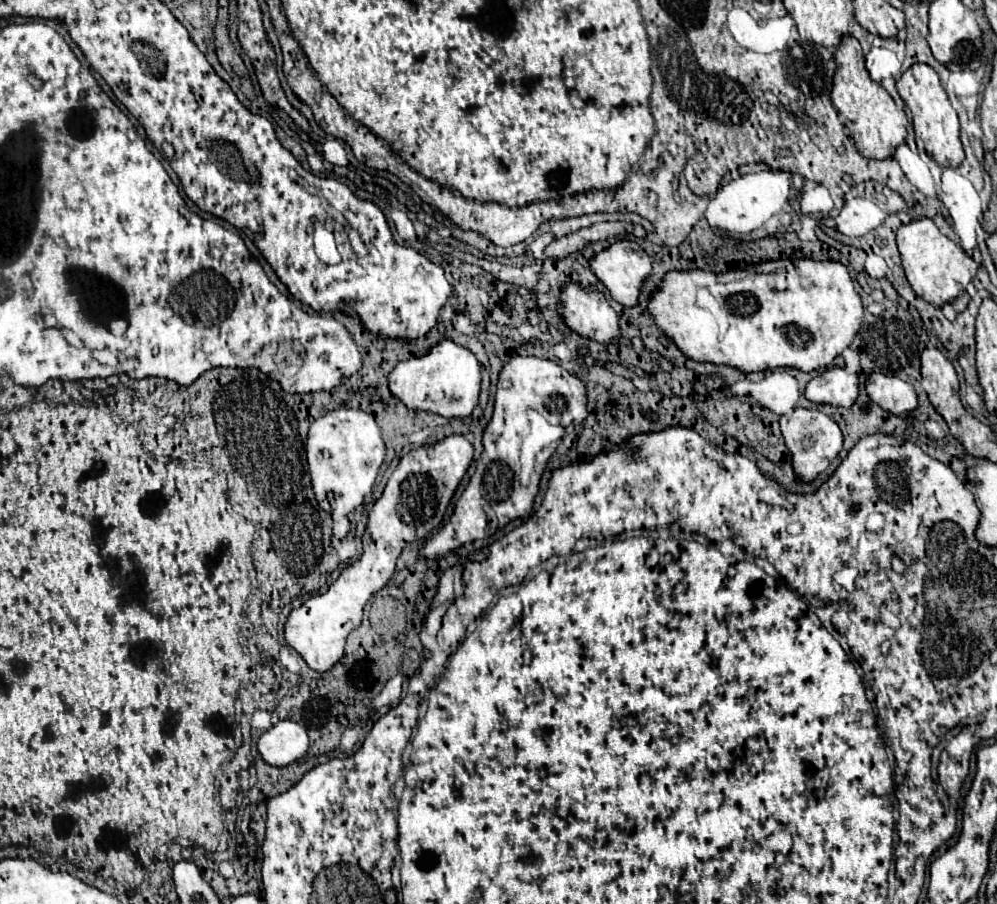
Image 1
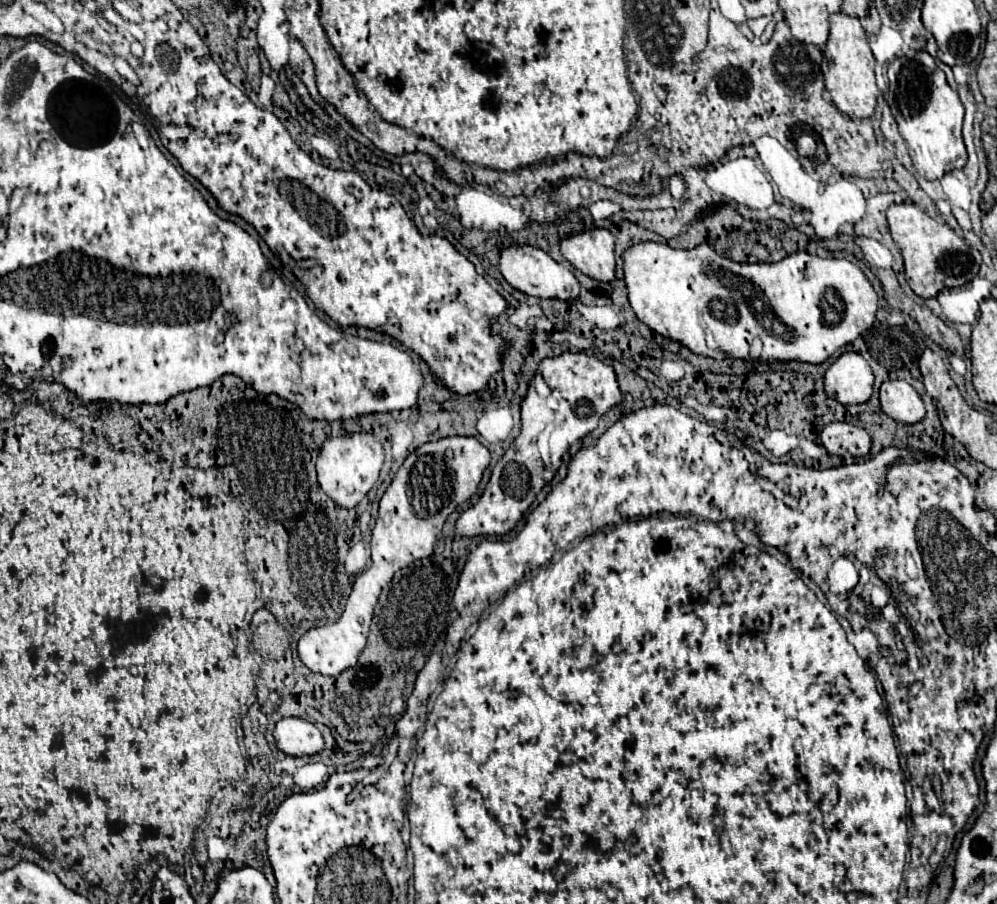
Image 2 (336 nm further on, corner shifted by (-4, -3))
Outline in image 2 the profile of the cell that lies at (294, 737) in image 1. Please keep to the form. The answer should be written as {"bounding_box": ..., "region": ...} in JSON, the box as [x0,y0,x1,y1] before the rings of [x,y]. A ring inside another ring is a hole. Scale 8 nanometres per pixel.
{"bounding_box":[273,718,323,756],"region":[[[283,718],[273,730],[277,748],[287,756],[311,756],[323,750],[321,732],[303,718]]]}

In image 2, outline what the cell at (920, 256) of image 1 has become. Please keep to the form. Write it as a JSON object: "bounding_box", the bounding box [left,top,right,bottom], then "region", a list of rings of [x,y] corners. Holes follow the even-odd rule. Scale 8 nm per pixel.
{"bounding_box":[887,202,981,298],"region":[[[913,202],[893,204],[887,210],[887,222],[893,242],[905,260],[905,278],[911,290],[921,298],[935,298],[943,288],[963,286],[971,282],[981,266],[979,250],[959,238],[943,220],[935,220]]]}

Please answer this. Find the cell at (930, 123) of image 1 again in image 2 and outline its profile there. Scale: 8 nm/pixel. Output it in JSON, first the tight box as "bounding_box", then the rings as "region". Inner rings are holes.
{"bounding_box":[887,52,967,180],"region":[[[917,52],[913,58],[897,58],[891,62],[887,74],[887,102],[917,172],[927,180],[937,180],[955,168],[963,168],[967,162],[967,150],[961,136],[963,104],[957,92],[947,84],[945,74],[937,68],[935,60],[927,52]]]}

